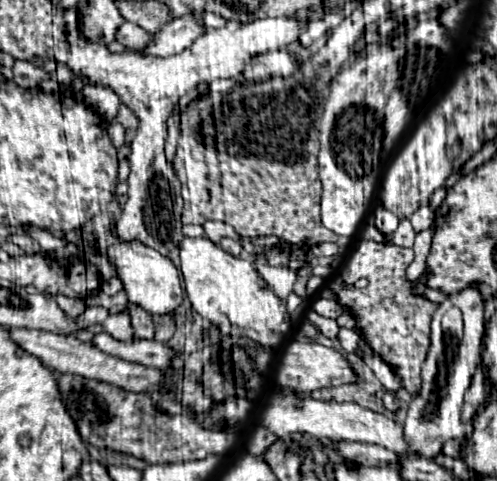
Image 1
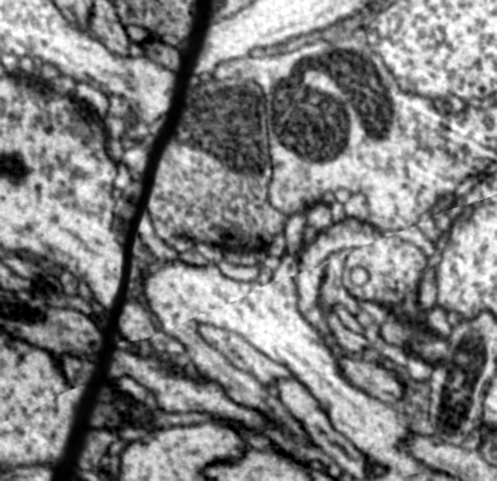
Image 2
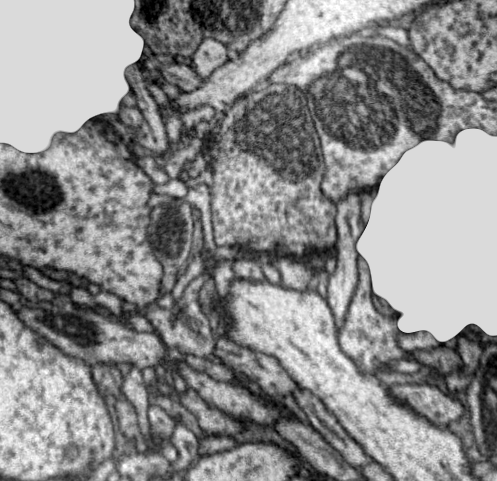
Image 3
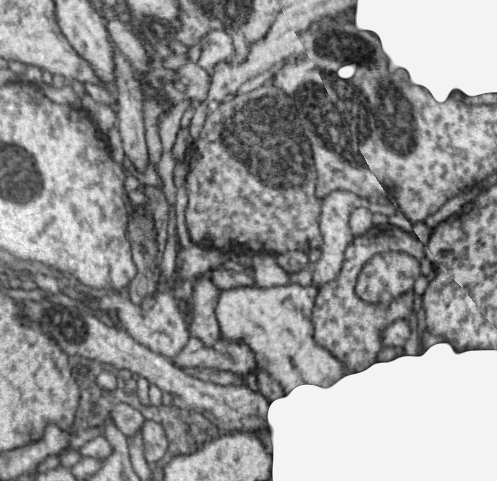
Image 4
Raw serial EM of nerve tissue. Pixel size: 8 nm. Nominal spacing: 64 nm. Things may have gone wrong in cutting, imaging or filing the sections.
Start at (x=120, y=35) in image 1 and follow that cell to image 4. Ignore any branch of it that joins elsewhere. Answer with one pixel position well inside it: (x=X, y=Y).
(x=198, y=82)

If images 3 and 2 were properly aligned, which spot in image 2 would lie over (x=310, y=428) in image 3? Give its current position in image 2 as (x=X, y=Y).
(x=279, y=402)

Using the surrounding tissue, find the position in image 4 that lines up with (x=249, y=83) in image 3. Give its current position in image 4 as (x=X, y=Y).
(x=242, y=81)

